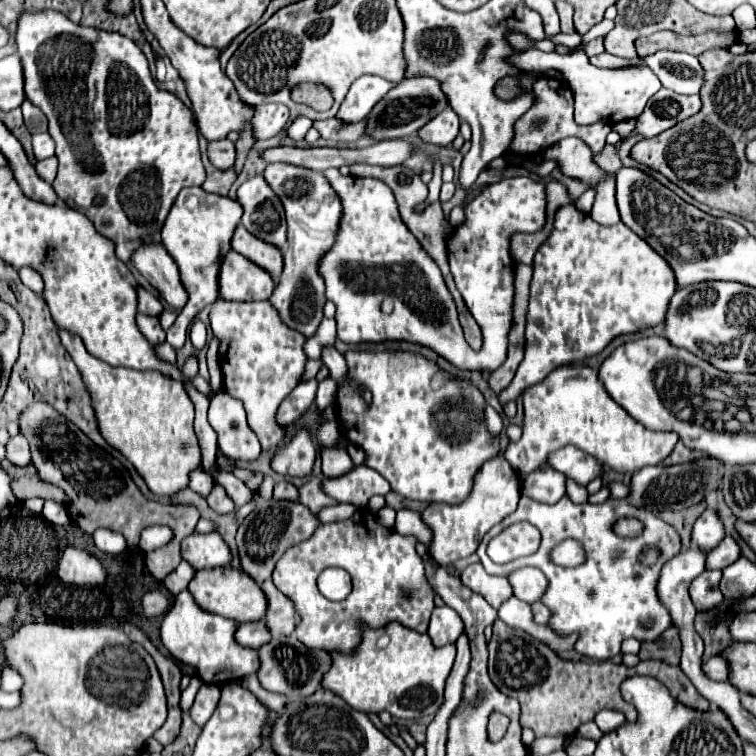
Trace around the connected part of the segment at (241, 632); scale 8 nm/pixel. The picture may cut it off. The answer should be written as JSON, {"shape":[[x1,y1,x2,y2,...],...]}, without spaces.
{"shape":[[254,621,254,623,240,623,236,627,234,639,236,639,236,643,240,643,244,647,256,649,256,647,264,645,270,639,270,635,268,635,268,631,264,631,264,623]]}

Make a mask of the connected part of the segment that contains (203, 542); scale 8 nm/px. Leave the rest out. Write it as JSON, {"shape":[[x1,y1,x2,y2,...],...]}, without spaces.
{"shape":[[192,533,182,539,182,559,194,569,220,567,230,563,230,549,214,533]]}

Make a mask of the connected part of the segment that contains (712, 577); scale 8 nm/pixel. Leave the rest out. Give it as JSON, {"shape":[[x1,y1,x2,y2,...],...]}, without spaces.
{"shape":[[704,571,690,583,690,589,688,589,690,599,698,613,706,613,706,611,714,609,724,599,724,595,718,589,720,575,722,575,722,571]]}

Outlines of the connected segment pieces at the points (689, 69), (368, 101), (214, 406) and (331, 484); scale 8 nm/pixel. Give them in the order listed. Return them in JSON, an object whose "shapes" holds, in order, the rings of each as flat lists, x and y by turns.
{"shapes":[[[662,49,644,57,642,61,656,73,662,87,666,89,672,89,682,95,692,95,698,93,702,87,704,71,694,55]],[[364,75,356,79,344,99,344,103,338,109,336,119,342,123,358,123,372,111,372,107,394,87,396,83,388,83,386,79,380,79,376,75]],[[226,391,210,399,208,421,218,433,222,453,234,461,254,461,260,455,260,443,246,423,244,407]],[[360,465,338,479,324,479,324,491,338,503,348,503,352,499,352,505,366,507,372,495,388,495,392,487,380,473]]]}

